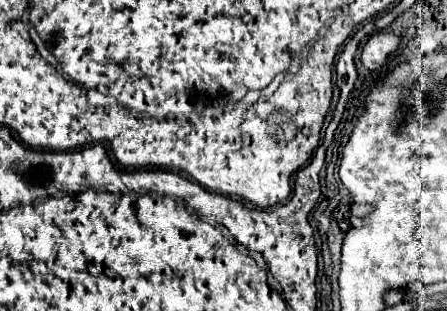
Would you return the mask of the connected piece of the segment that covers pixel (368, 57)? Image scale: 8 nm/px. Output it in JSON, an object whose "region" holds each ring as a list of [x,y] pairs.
{"region":[[[388,31],[374,33],[362,49],[362,65],[366,69],[378,69],[386,61],[386,57],[398,47],[398,43],[400,37],[396,37],[394,33]]]}

